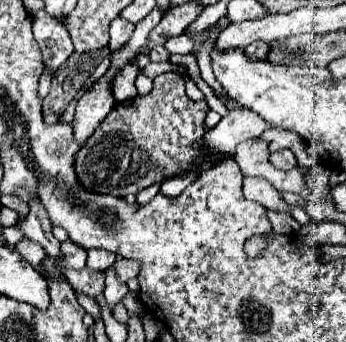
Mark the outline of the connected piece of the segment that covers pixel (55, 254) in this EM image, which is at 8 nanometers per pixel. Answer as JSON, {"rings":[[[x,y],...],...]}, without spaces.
{"rings":[[[35,196],[29,200],[29,214],[17,224],[17,228],[21,228],[27,238],[31,238],[31,240],[39,242],[41,246],[45,246],[47,256],[51,256],[53,260],[59,262],[59,258],[61,258],[61,244],[53,236],[53,232],[51,232],[53,224],[51,224],[43,204]]]}

